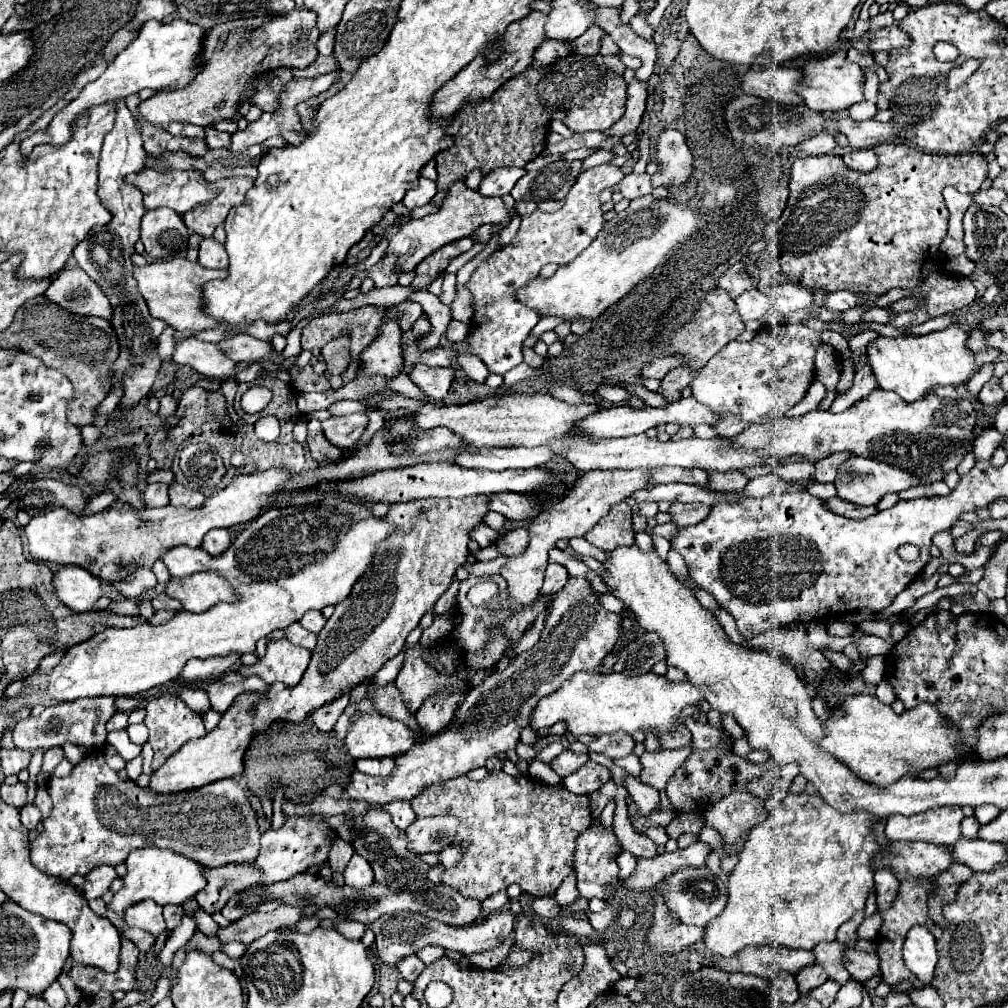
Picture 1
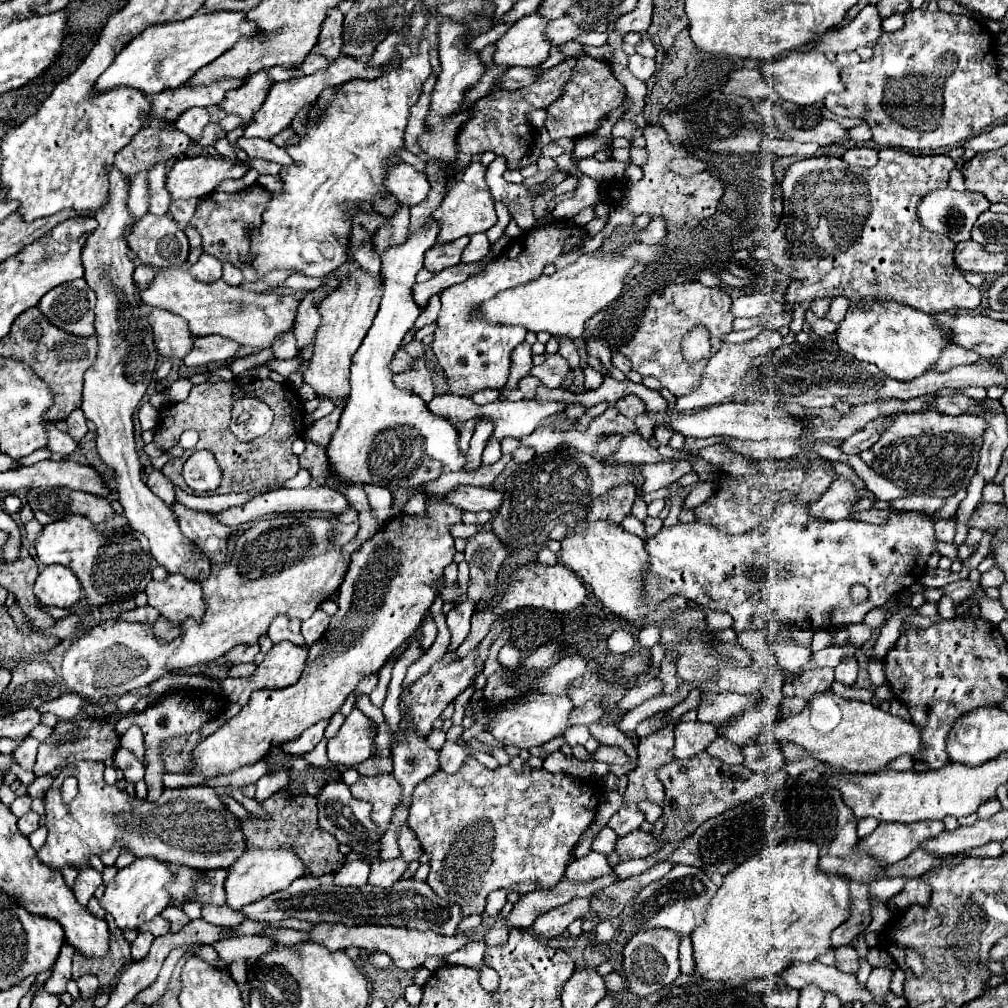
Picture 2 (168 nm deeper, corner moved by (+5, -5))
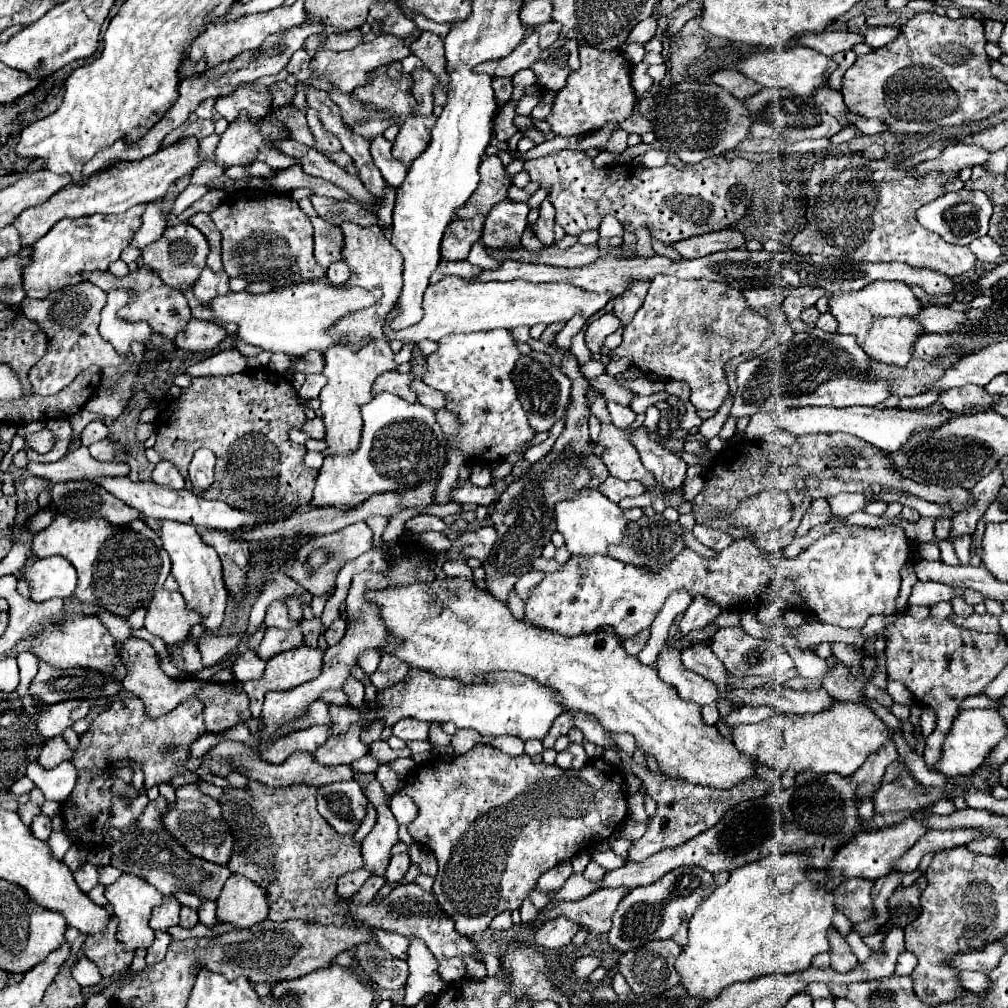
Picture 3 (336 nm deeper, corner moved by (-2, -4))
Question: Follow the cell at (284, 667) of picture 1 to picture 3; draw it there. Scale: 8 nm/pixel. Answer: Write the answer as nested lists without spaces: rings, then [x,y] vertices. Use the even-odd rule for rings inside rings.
[[[300,646],[270,658],[264,676],[260,680],[250,680],[244,684],[244,690],[250,698],[252,716],[254,718],[260,716],[266,692],[292,690],[320,676],[320,670],[322,670],[322,652],[318,648]]]

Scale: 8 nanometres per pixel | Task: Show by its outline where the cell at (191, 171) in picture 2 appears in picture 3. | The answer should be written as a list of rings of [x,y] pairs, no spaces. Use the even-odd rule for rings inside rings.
[[[268,112],[268,116],[266,118],[262,118],[262,120],[250,120],[250,116],[240,116],[236,122],[232,122],[230,126],[228,126],[228,130],[220,136],[220,144],[218,144],[218,148],[216,148],[216,158],[220,160],[220,162],[224,162],[224,168],[230,168],[230,166],[246,166],[248,162],[254,162],[254,160],[260,160],[260,162],[264,162],[264,164],[268,164],[270,168],[274,168],[274,170],[282,170],[282,168],[288,168],[288,166],[292,166],[294,164],[294,158],[290,158],[290,156],[286,156],[286,154],[282,154],[282,152],[278,152],[278,148],[274,148],[274,144],[276,144],[276,140],[272,140],[272,138],[268,138],[266,134],[262,134],[260,132],[260,124],[262,122],[270,122],[270,124],[274,124],[280,132],[288,132],[290,134],[290,130],[288,130],[288,126],[284,124],[284,122],[280,122],[276,116],[274,116],[274,112]]]

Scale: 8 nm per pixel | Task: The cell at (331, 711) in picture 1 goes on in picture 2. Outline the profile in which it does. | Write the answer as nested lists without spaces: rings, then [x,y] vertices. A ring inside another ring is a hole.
[[[323,719],[323,721],[315,723],[313,727],[303,731],[299,739],[295,739],[291,743],[285,743],[283,751],[291,753],[291,755],[305,755],[305,753],[309,753],[323,739],[323,731],[325,731],[327,725],[329,725],[329,719]]]

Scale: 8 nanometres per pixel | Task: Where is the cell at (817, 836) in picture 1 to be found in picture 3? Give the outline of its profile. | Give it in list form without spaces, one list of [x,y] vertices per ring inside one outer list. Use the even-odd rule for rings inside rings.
[[[768,854],[762,860],[750,862],[730,874],[730,880],[724,886],[718,886],[710,898],[706,898],[698,912],[690,918],[688,924],[688,946],[682,948],[676,968],[680,972],[680,984],[690,992],[690,996],[702,996],[702,1000],[716,998],[722,988],[734,982],[754,980],[758,976],[768,974],[792,974],[810,968],[810,960],[820,954],[828,952],[830,944],[826,938],[826,930],[832,924],[834,896],[830,888],[818,888],[814,882],[808,880],[806,870],[806,856],[796,854]]]

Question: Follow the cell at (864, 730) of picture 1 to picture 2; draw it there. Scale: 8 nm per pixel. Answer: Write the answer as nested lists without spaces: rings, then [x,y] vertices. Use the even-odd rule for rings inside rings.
[[[833,691],[815,695],[799,715],[791,715],[775,725],[761,737],[761,743],[793,741],[813,753],[819,761],[847,773],[877,773],[887,769],[891,761],[901,755],[917,757],[925,745],[919,733],[919,725],[893,717],[891,713],[875,707],[873,703],[841,699]]]

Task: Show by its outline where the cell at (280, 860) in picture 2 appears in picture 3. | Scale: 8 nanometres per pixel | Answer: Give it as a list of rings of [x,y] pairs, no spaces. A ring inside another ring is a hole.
[[[232,874],[216,900],[216,918],[238,928],[250,928],[266,916],[268,902],[262,888],[242,874]]]

